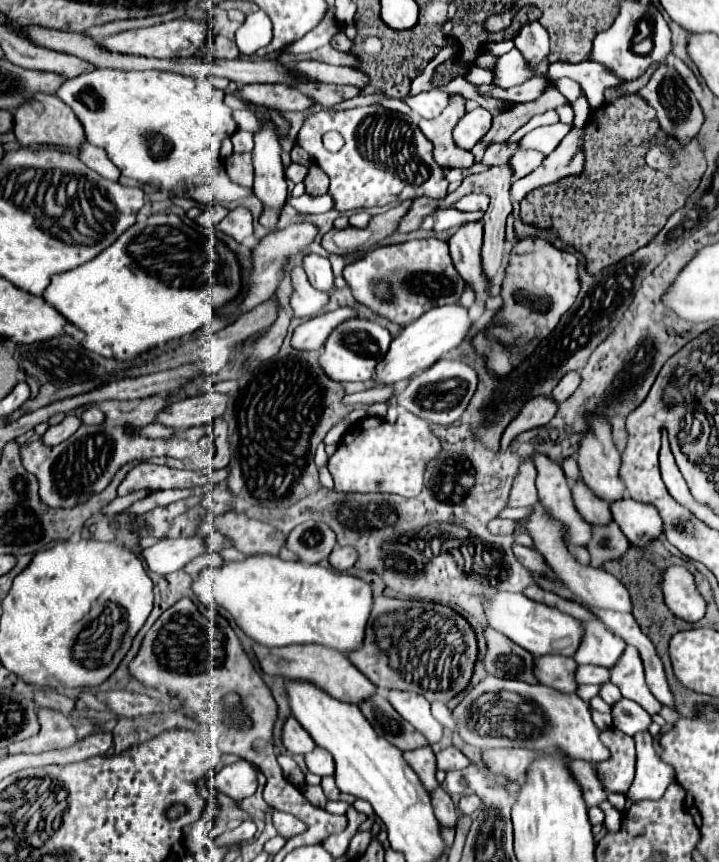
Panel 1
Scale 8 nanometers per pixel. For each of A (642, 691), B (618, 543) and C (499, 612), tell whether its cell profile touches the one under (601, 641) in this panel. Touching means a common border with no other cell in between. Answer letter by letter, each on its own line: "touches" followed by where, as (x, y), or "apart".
A: touches (620, 658)
B: apart
C: touches (583, 640)

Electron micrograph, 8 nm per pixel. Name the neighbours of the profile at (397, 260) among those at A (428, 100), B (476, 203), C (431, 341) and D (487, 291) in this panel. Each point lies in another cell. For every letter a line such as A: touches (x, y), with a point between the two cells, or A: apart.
A: apart
B: apart
C: touches (429, 309)
D: touches (454, 266)

